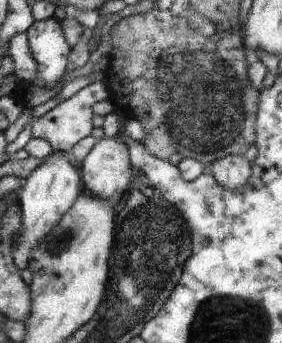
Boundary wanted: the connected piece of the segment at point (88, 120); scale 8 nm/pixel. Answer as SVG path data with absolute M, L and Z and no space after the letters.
M95 82L90 84L74 94L68 100L60 102L55 108L46 112L40 118L36 118L32 124L30 124L30 136L32 138L44 138L50 142L50 146L60 151L67 153L71 152L72 147L80 142L82 138L90 136L90 132L94 130L94 119L96 116L92 114L92 106L100 100L106 100L109 98L109 94L105 83Z

